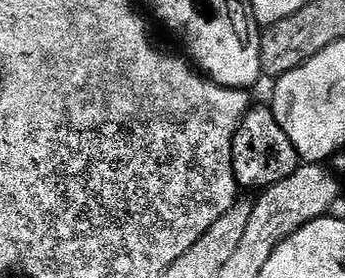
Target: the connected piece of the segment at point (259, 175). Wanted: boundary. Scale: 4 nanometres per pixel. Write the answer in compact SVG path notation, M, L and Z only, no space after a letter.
M250 107L248 114L241 119L241 125L233 139L233 169L238 185L242 189L270 188L275 186L275 182L283 182L283 178L291 178L301 163L300 154L295 146L291 146L291 138L283 134L283 126L279 126L272 107Z

